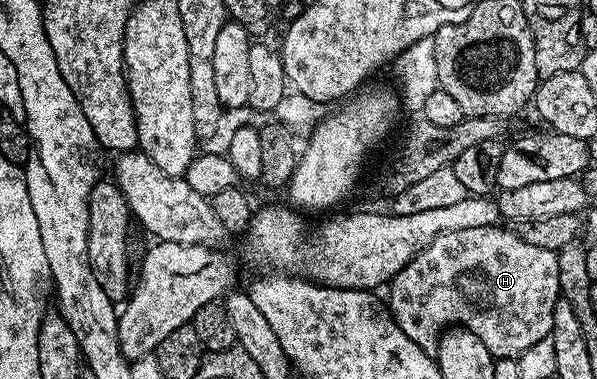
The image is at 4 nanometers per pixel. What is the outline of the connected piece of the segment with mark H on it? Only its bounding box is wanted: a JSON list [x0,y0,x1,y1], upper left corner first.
[386,224,561,359]

